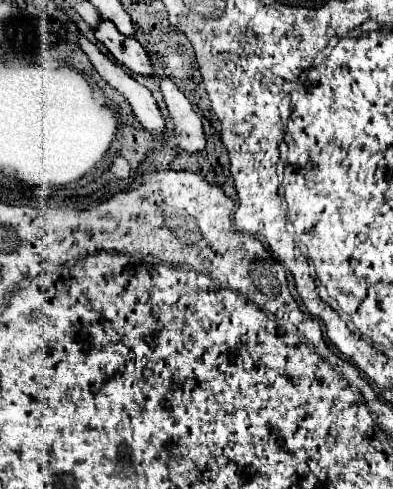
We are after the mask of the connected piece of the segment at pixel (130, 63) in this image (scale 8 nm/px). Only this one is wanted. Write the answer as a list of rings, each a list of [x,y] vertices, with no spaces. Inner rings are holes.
[[[102,20],[100,28],[96,30],[96,38],[128,70],[138,72],[142,76],[152,76],[154,74],[150,56],[144,50],[144,46],[136,38],[122,36],[110,20]]]

